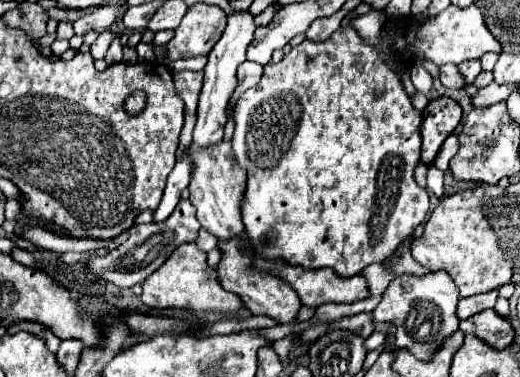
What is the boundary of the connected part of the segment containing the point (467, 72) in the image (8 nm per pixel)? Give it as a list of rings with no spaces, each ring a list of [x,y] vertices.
[[[479,59],[465,61],[465,63],[459,65],[459,69],[461,69],[461,73],[465,75],[465,83],[469,85],[469,83],[473,83],[473,79],[481,73],[481,61],[479,61]]]

